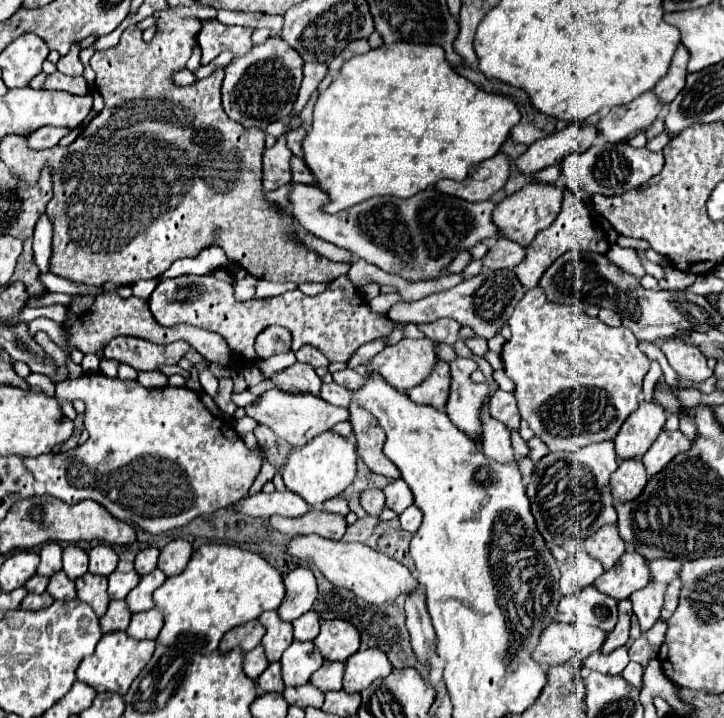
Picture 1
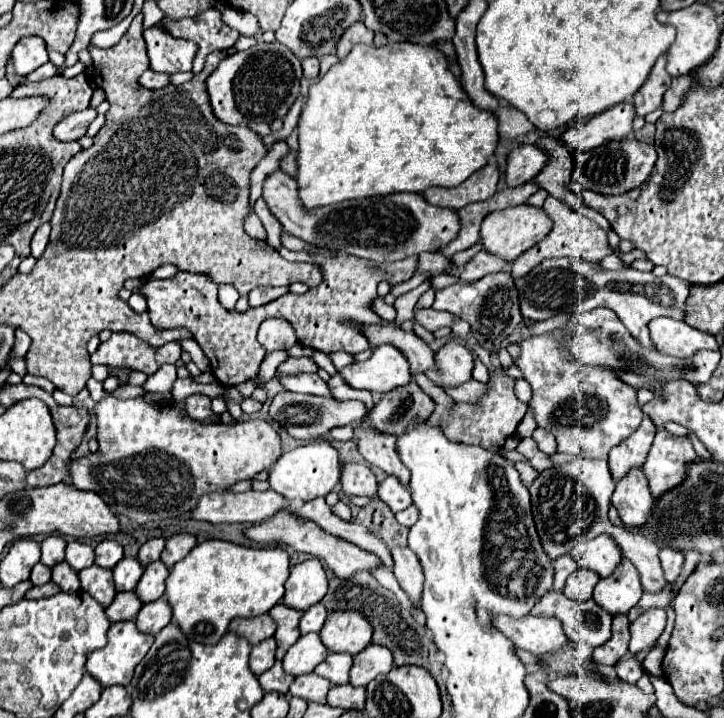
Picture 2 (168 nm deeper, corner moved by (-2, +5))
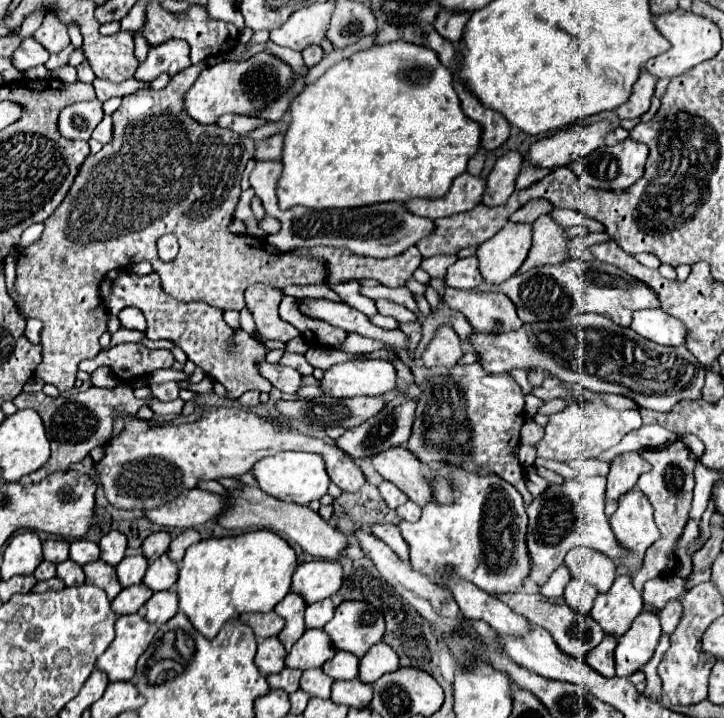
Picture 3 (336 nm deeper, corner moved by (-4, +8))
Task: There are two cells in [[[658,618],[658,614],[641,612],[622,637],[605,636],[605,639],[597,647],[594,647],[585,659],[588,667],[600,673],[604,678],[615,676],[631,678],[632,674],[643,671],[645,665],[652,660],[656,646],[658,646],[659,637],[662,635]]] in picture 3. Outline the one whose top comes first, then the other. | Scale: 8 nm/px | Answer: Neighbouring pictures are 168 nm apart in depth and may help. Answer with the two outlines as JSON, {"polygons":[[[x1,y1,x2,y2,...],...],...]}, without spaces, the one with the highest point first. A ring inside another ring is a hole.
{"polygons":[[[641,612,632,622,626,634,617,638,615,676,631,678,632,674,643,671,652,660,658,640,662,635,658,614]],[[611,635,605,636,605,639,594,647,585,659,588,667,600,673,604,678,615,677,615,658,617,638]]]}

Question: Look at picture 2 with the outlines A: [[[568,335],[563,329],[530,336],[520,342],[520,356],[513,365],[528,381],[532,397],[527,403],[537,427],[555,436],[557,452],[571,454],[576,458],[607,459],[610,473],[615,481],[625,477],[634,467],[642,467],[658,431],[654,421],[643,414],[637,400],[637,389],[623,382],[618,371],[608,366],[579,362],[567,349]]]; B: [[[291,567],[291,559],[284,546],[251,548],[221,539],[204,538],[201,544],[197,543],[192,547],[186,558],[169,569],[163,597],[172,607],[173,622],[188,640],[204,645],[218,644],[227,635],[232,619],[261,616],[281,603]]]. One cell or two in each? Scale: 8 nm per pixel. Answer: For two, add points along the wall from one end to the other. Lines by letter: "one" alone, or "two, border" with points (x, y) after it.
A: two, border (644, 414), (637, 428), (624, 440), (617, 443), (607, 453), (607, 458)
B: one

